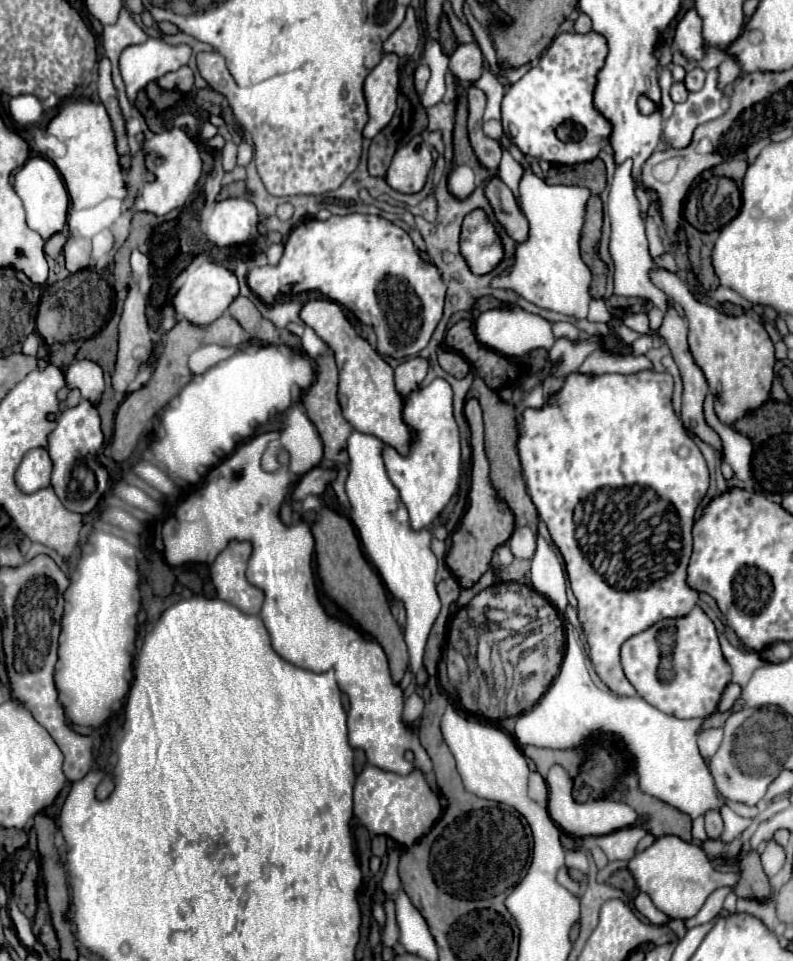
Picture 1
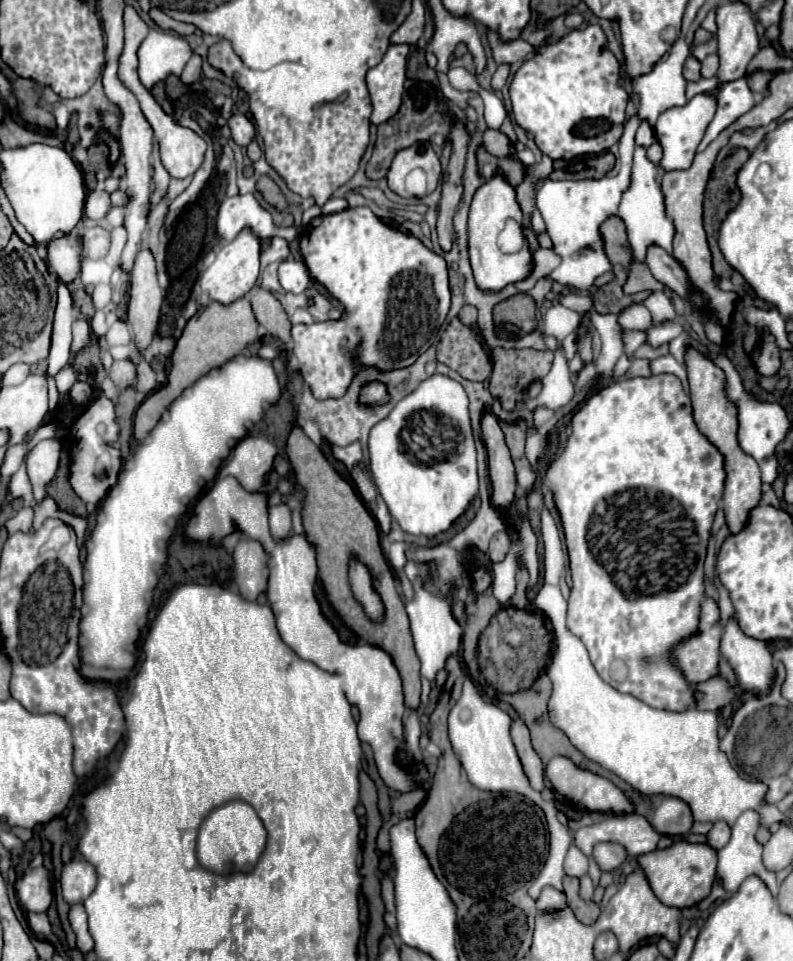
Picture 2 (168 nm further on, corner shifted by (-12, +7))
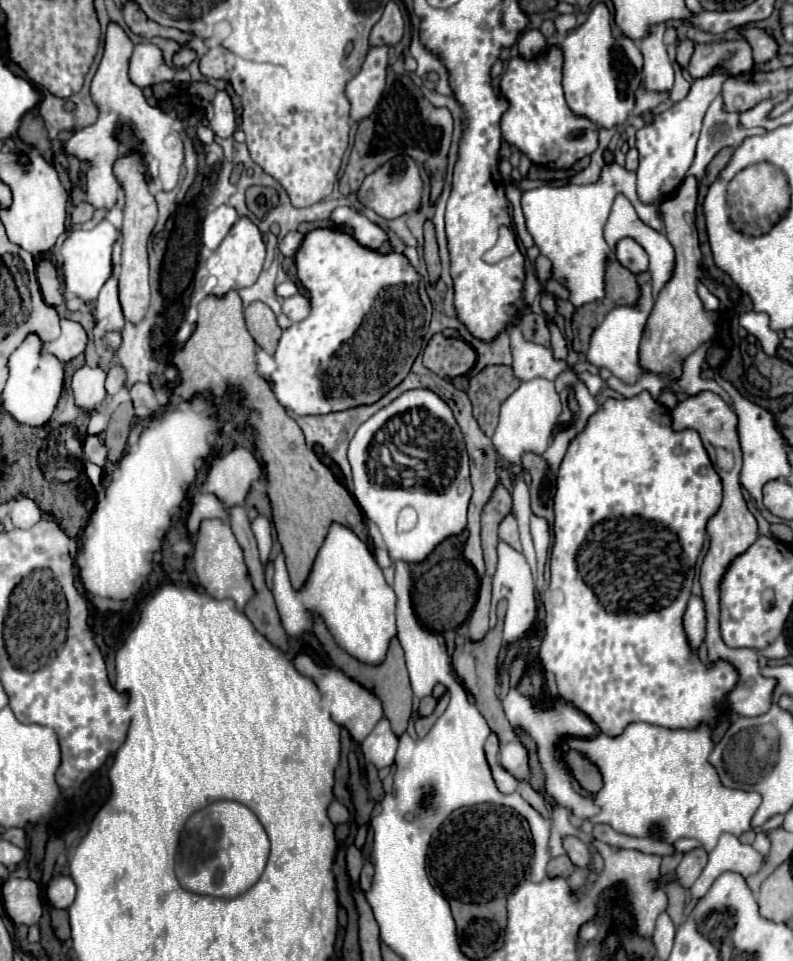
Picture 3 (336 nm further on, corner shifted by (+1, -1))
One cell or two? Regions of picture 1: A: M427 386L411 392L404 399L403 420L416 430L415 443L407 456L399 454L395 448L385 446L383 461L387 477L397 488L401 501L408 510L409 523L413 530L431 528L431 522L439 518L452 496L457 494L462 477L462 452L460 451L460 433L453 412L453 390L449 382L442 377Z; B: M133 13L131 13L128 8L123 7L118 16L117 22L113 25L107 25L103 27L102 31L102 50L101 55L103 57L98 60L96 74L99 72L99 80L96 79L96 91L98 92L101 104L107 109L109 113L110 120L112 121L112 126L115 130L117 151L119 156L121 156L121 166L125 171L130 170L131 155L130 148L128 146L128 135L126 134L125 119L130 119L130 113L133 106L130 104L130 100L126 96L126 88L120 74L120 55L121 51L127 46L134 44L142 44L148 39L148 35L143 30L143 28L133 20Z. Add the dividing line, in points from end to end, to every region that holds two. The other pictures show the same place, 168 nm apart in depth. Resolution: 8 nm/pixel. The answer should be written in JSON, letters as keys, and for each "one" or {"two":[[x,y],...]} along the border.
{"A":"one","B":{"two":[[103,56],[110,64],[111,81],[114,85],[118,106],[124,119]]}}

